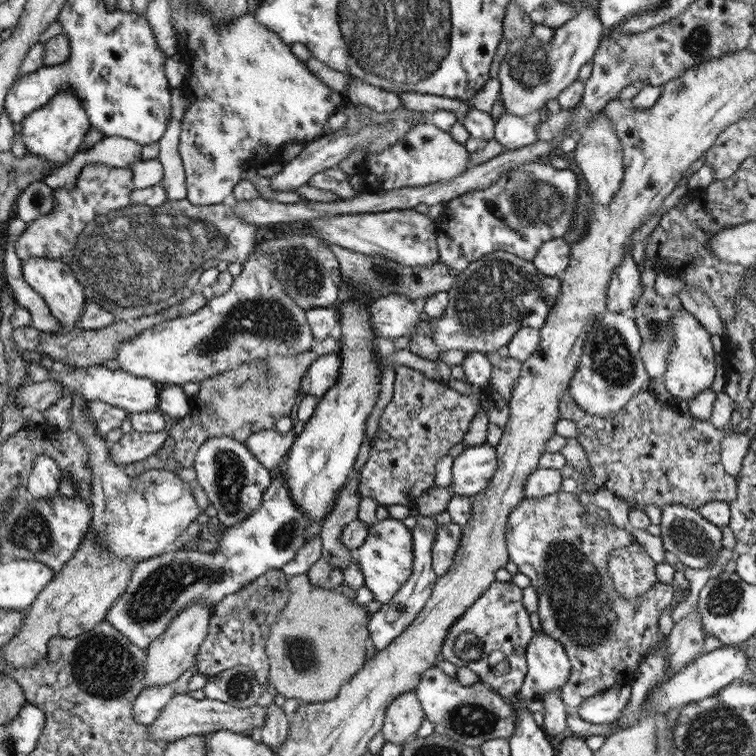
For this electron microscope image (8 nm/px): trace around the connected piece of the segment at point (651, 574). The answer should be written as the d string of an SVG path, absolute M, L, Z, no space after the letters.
M636 541L608 553L608 574L618 596L630 600L643 596L659 581L656 562Z

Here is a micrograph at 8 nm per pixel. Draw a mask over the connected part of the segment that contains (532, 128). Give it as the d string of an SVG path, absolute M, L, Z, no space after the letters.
M544 110L532 111L524 117L505 111L495 122L494 139L506 150L514 150L520 147L534 144L538 140L536 128L545 116Z

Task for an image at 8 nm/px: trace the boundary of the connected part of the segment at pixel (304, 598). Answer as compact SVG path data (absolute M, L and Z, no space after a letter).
M298 574L288 577L288 603L266 639L266 654L269 658L269 683L285 698L296 698L304 703L332 700L366 662L366 642L370 640L367 622L370 614L366 606L359 605L339 589L324 589L310 583L308 575Z

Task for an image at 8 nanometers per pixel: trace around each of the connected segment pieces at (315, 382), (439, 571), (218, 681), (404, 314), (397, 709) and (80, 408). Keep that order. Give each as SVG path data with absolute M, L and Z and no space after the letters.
M339 353L320 355L308 368L302 385L300 385L300 394L302 396L324 396L330 390L330 386L339 382L342 366L343 360L340 359Z
M450 521L446 525L438 525L436 539L432 545L432 568L438 577L446 574L452 566L461 538L459 524Z
M234 666L210 675L203 691L206 698L225 702L235 708L248 709L257 704L264 692L264 685L250 666Z
M387 295L377 299L369 304L370 324L374 334L378 334L378 338L395 339L404 335L410 335L416 330L418 321L420 321L418 310L416 310L415 302L409 302L408 298L403 295Z
M410 691L400 693L400 695L390 703L386 710L385 720L383 721L383 730L381 731L385 743L404 745L406 738L416 733L424 720L425 715L422 711L420 700L418 700L418 696L416 696L416 692Z
M78 391L68 393L72 396L72 409L70 409L72 424L70 429L78 434L78 438L86 444L90 468L92 468L92 493L90 493L90 500L88 500L93 512L90 529L96 532L98 546L110 550L110 554L114 554L116 558L128 558L128 560L134 560L138 563L160 556L174 548L174 540L184 530L186 531L192 521L196 521L198 515L202 514L192 494L193 486L178 477L176 472L173 473L164 469L149 469L136 477L126 475L124 468L118 466L110 457L109 442L96 431L96 423L90 417L90 407L88 407L91 400Z

